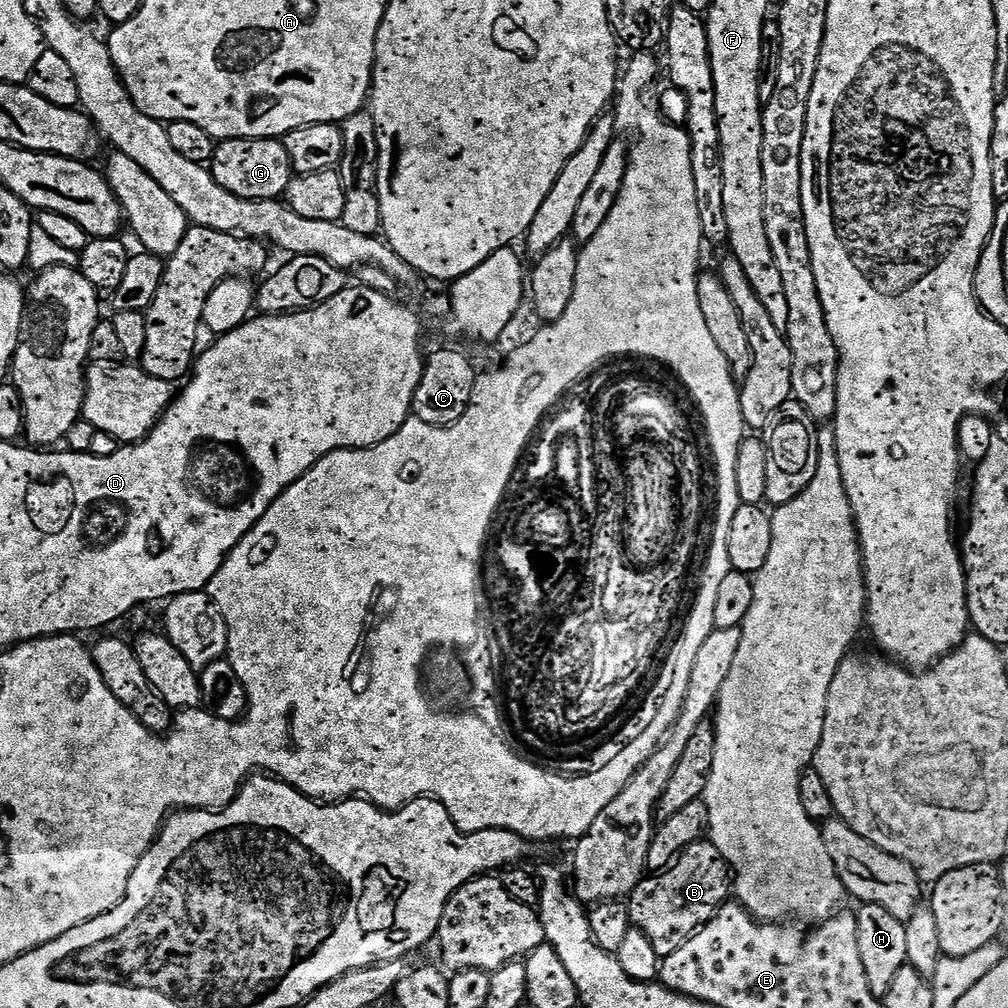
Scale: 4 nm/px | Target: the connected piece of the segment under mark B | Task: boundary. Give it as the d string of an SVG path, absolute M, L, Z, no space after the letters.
M710 842L690 846L671 868L649 875L627 897L628 913L632 926L646 938L660 957L674 954L699 928L704 928L710 918L730 896L730 869L722 854Z

